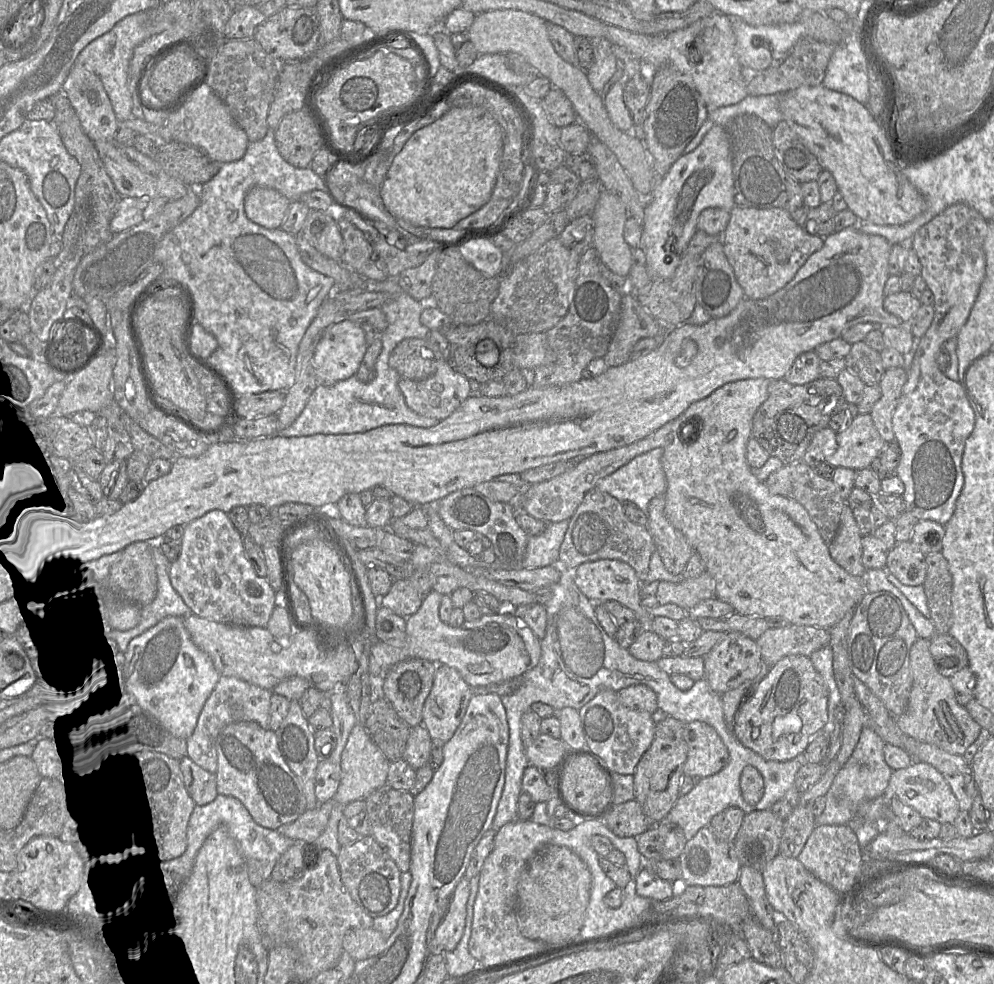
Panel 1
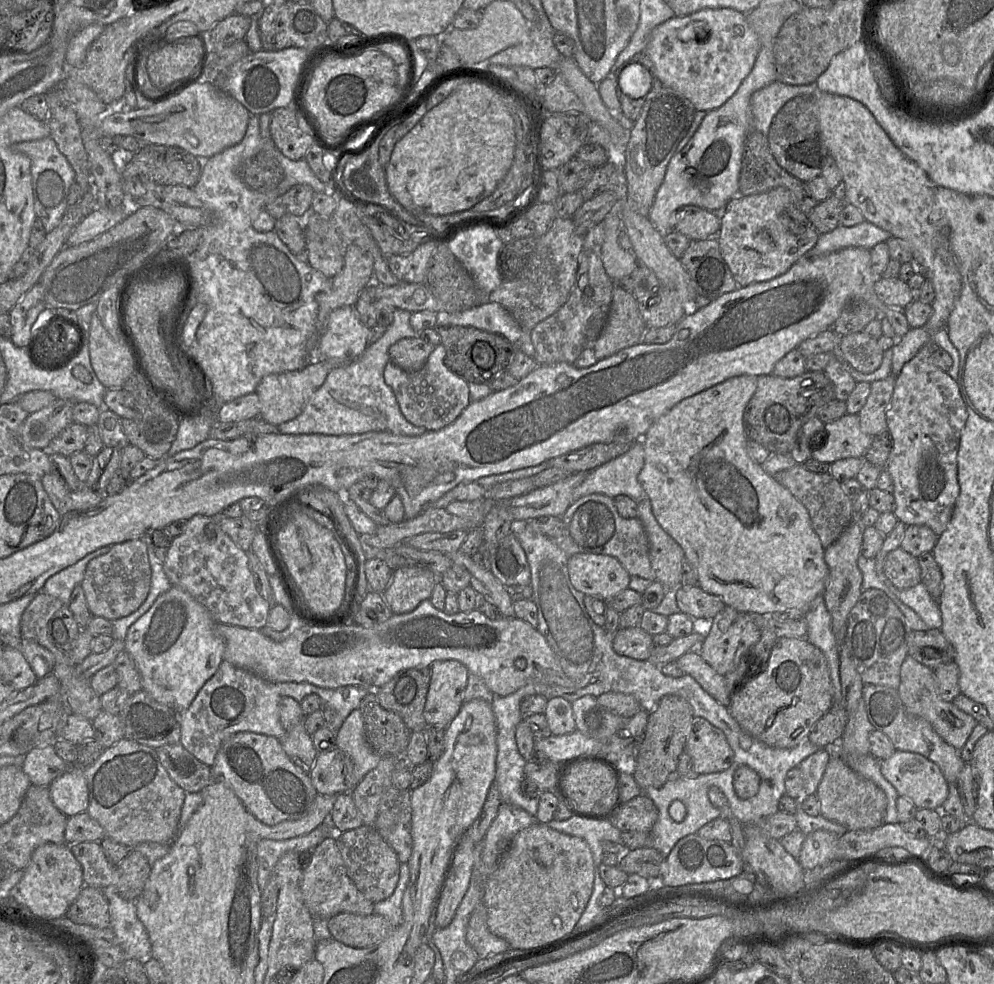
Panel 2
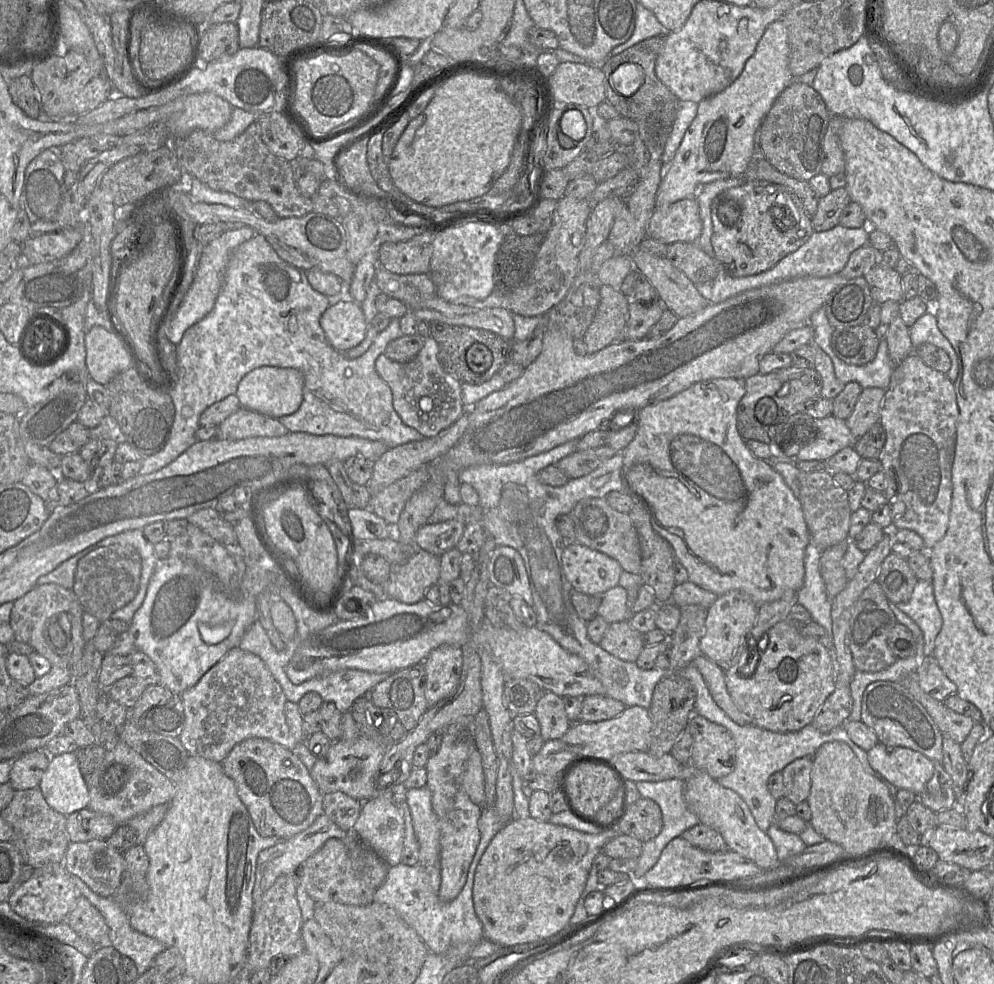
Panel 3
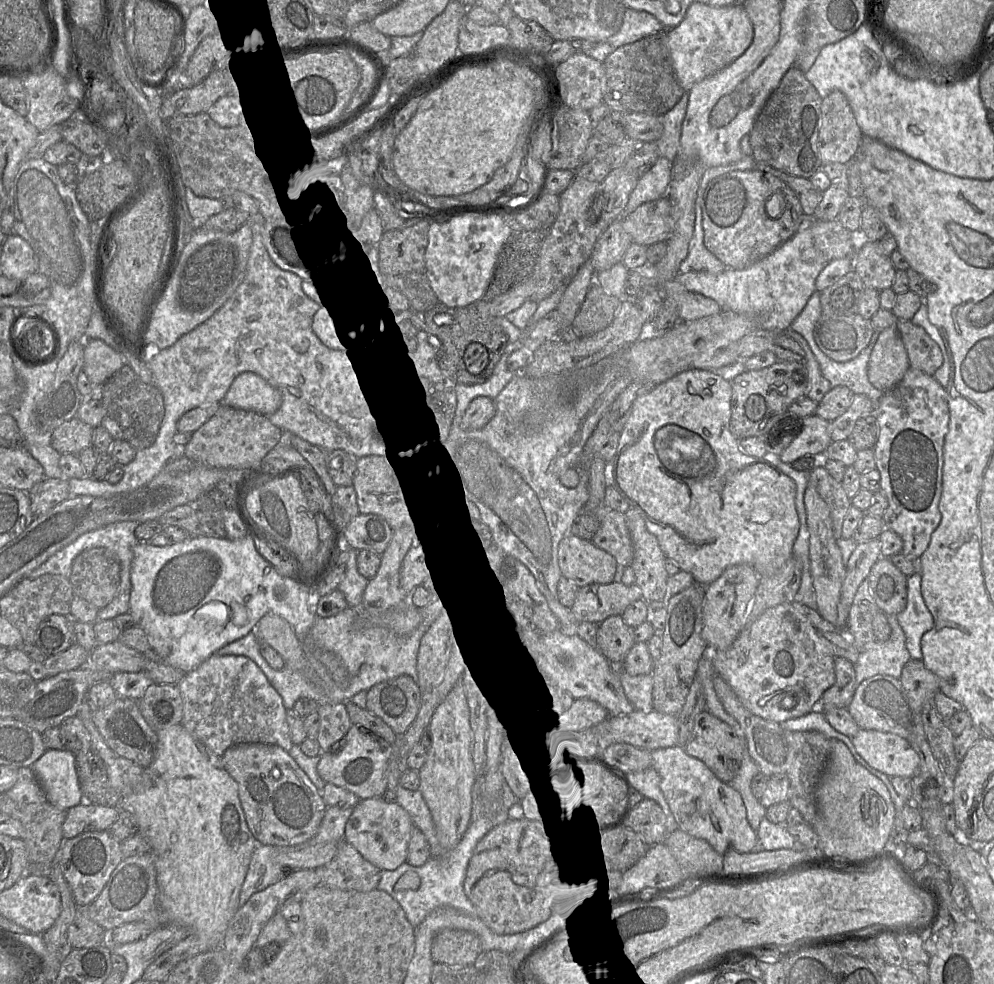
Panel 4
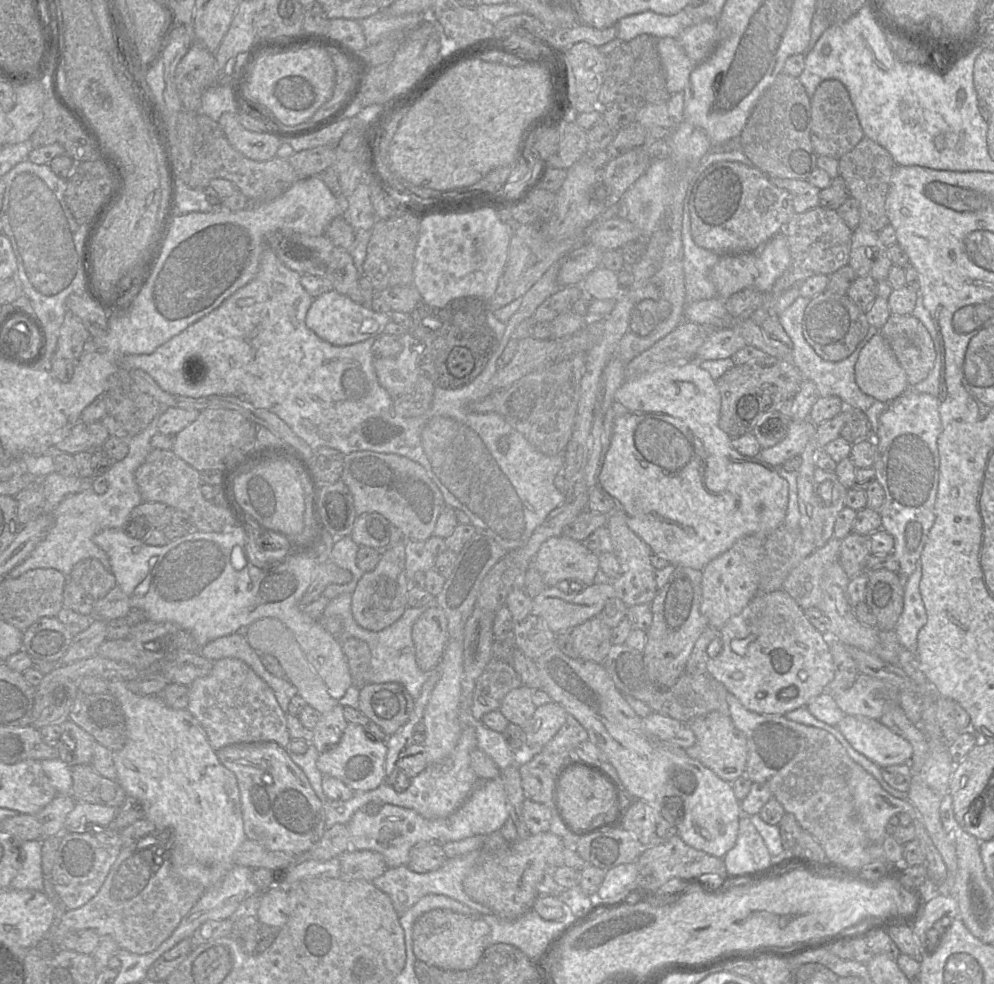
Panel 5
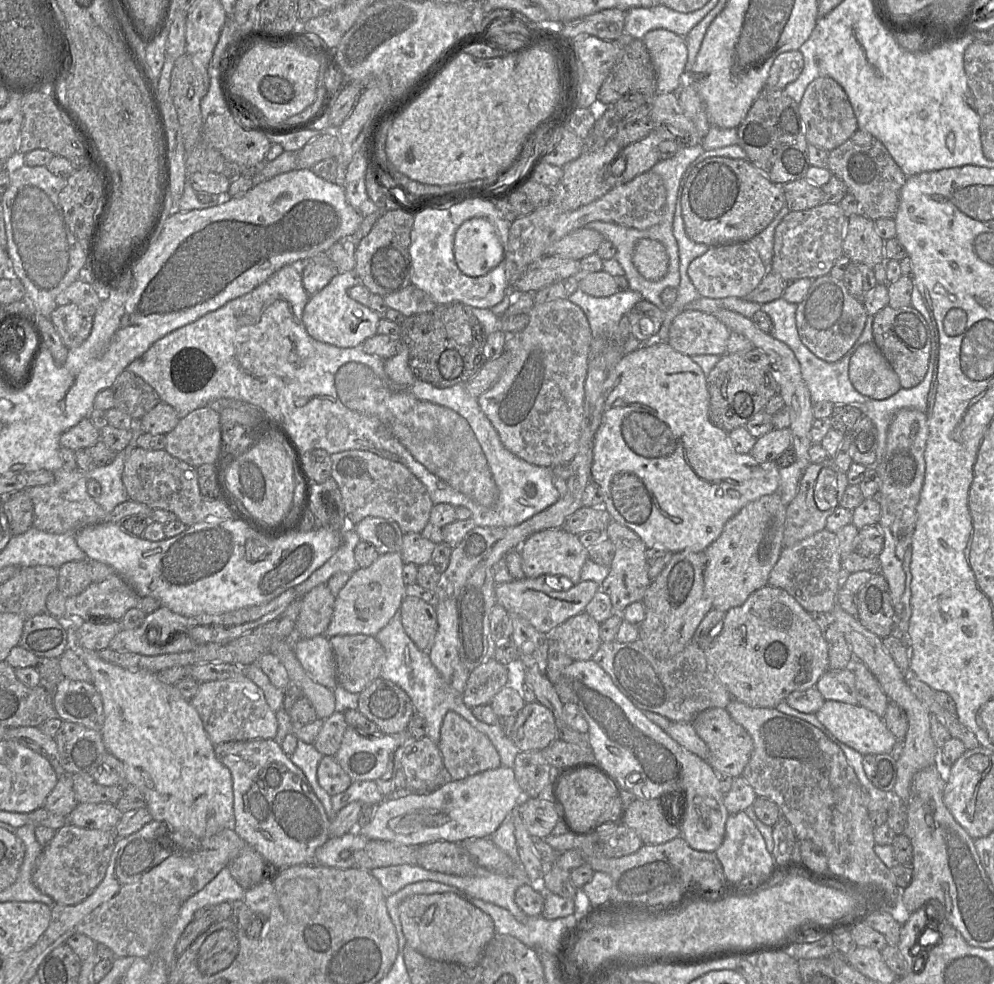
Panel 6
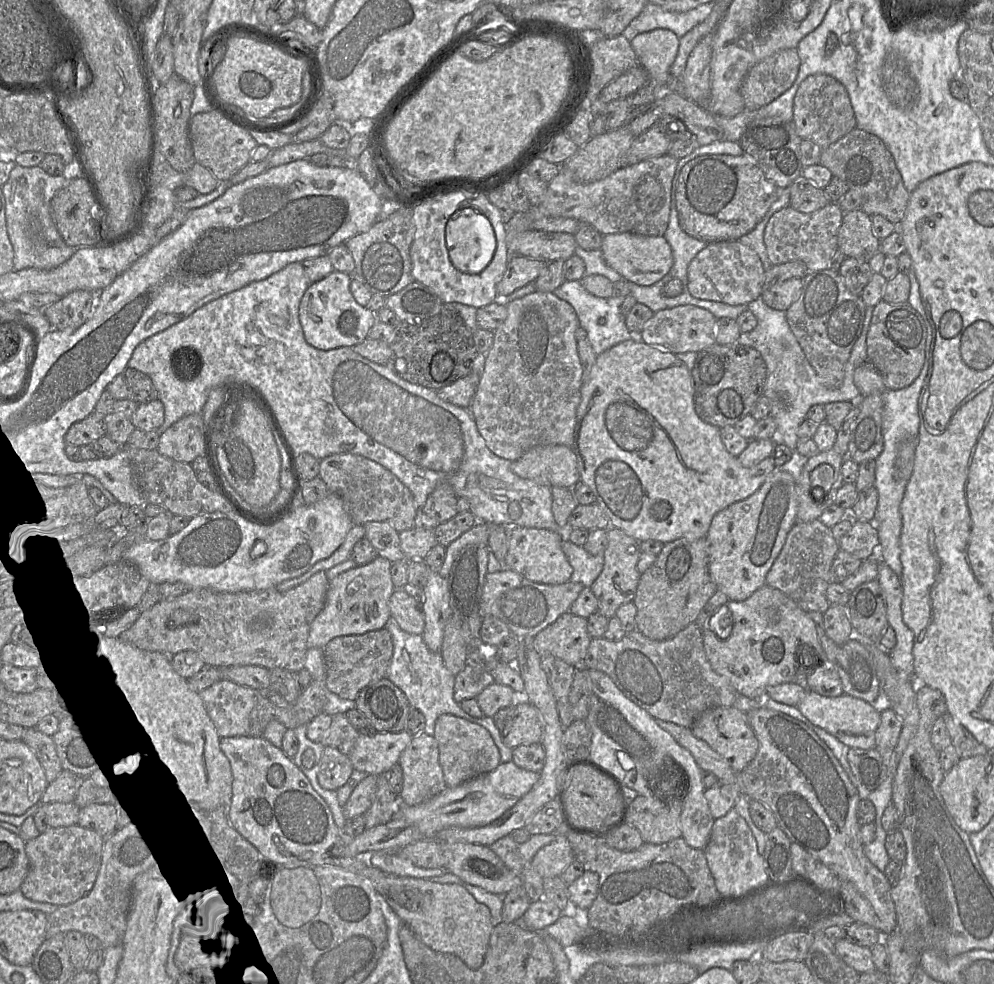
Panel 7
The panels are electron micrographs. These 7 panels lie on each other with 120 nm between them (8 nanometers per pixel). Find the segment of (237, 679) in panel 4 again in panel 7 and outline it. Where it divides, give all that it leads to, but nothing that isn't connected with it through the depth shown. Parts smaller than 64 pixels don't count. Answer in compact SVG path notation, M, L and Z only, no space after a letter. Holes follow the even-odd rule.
M221 679L198 692L220 738L249 736L250 714L259 690Z

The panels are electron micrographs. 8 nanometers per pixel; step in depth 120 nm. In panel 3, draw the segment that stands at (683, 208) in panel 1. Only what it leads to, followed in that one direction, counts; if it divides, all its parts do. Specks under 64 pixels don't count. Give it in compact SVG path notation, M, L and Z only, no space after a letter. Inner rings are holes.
M778 19L768 25L739 77L722 92L698 103L695 119L673 161L666 165L656 195L657 207L668 207L686 198L696 199L703 185L744 175L755 150L755 133L778 96L790 81L794 81L789 62L787 29L784 22Z

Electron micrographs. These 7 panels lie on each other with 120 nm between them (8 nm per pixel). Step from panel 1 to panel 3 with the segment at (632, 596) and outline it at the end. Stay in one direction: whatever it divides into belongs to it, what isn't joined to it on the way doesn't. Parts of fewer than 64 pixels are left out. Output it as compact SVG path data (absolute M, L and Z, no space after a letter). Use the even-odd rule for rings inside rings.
M566 542L562 566L573 589L596 595L618 586L624 571L615 559L576 542Z

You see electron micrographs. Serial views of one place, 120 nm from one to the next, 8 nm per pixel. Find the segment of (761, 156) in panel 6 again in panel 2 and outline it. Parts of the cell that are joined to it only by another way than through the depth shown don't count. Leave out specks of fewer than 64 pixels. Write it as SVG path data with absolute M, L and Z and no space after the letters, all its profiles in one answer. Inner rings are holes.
M799 95L785 103L774 116L767 138L775 160L788 173L806 183L821 175L828 154L821 137L815 96Z

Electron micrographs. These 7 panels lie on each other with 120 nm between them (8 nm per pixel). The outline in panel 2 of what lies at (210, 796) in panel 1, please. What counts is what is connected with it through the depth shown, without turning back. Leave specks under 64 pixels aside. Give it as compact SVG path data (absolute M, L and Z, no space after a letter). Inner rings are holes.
M180 742L155 750L170 778L186 793L202 792L214 780L211 767L196 759Z

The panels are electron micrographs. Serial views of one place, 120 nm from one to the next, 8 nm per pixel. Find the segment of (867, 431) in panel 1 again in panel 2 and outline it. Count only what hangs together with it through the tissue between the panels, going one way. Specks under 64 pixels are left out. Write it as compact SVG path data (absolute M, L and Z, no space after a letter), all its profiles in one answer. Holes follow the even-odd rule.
M846 414L830 423L825 424L826 443L811 454L811 459L821 463L831 464L845 458L863 459L867 452L872 436L864 433L860 427L857 414Z

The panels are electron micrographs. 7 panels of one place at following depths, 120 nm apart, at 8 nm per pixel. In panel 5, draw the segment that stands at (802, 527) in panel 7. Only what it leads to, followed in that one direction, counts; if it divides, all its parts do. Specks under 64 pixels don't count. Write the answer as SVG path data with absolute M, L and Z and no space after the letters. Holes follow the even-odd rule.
M831 537L823 547L816 549L795 567L785 579L782 590L787 592L803 610L817 608L821 602L821 579L825 570L833 562L839 561L840 541Z

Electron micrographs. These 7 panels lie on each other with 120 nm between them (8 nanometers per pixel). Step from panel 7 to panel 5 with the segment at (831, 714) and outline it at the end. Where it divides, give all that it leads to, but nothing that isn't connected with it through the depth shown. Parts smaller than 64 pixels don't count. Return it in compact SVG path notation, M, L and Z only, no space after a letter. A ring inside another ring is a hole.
M844 715L836 727L857 752L880 768L909 764L912 759L911 744L877 719Z

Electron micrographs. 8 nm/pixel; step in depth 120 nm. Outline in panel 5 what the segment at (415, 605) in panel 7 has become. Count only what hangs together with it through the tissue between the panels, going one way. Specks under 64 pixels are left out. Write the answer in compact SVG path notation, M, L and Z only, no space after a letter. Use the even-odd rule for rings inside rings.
M428 608L419 616L412 627L412 639L422 671L429 673L437 667L448 638L448 620L441 608Z

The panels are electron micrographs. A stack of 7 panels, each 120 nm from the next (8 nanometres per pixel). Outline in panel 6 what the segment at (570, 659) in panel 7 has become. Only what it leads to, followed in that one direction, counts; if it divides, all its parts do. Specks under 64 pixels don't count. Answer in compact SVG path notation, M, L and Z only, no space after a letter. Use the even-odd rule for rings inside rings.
M586 612L570 617L546 634L574 661L592 660L602 643L600 624Z

